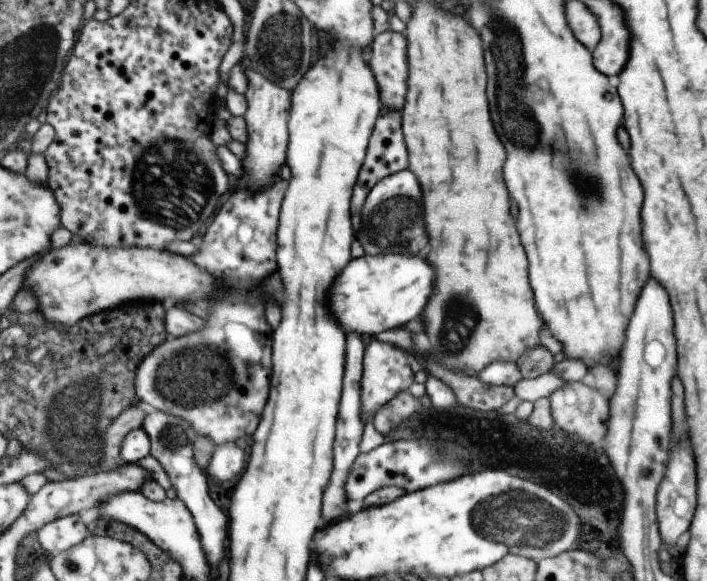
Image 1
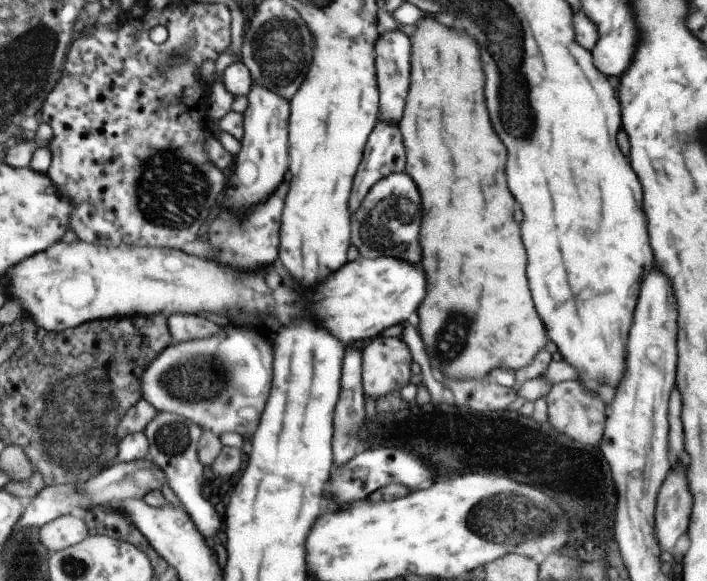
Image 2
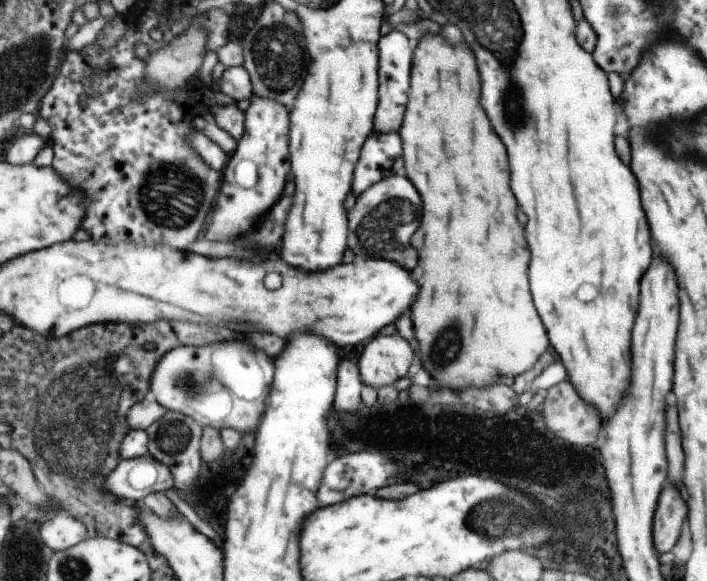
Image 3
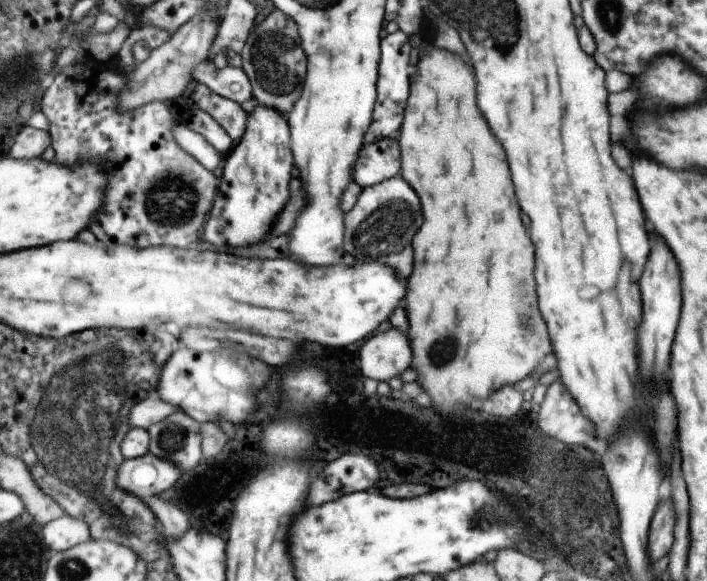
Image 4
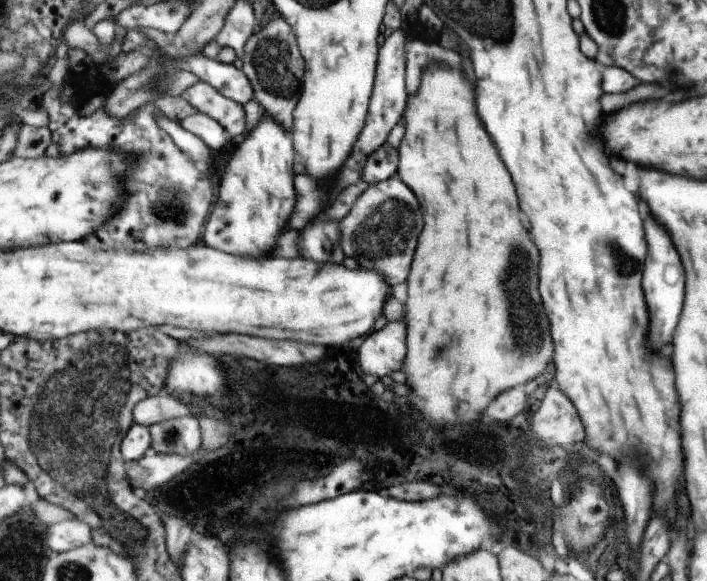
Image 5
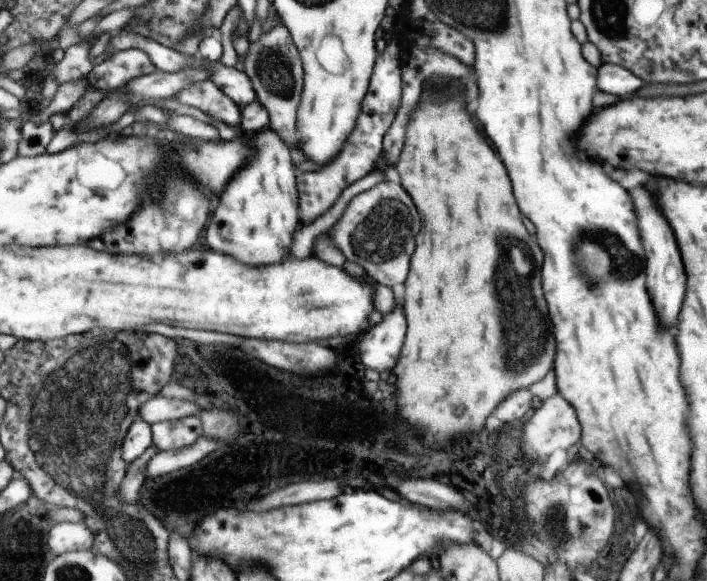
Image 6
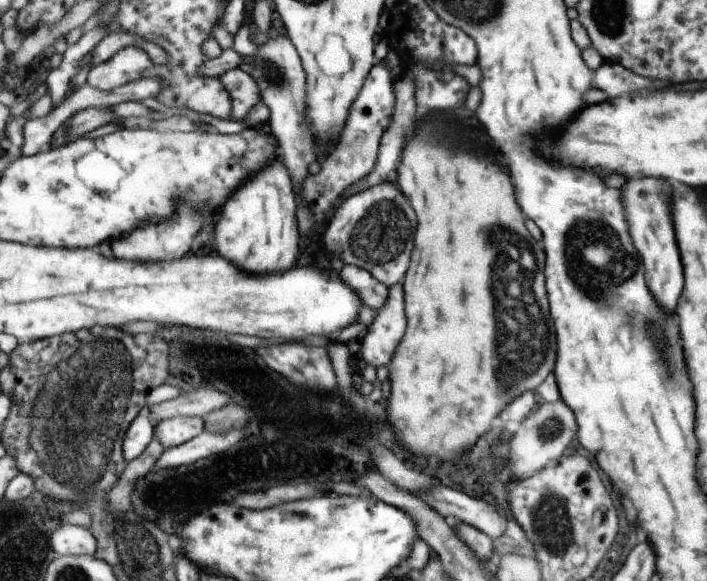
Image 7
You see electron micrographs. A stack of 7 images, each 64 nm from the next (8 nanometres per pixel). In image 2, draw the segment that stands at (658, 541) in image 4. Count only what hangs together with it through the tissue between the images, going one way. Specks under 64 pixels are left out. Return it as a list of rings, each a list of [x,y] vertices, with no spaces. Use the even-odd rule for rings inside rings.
[[[675,466],[667,482],[661,484],[657,494],[657,538],[661,538],[661,550],[671,550],[675,540],[685,532],[691,512],[691,496],[687,492],[681,466]]]

